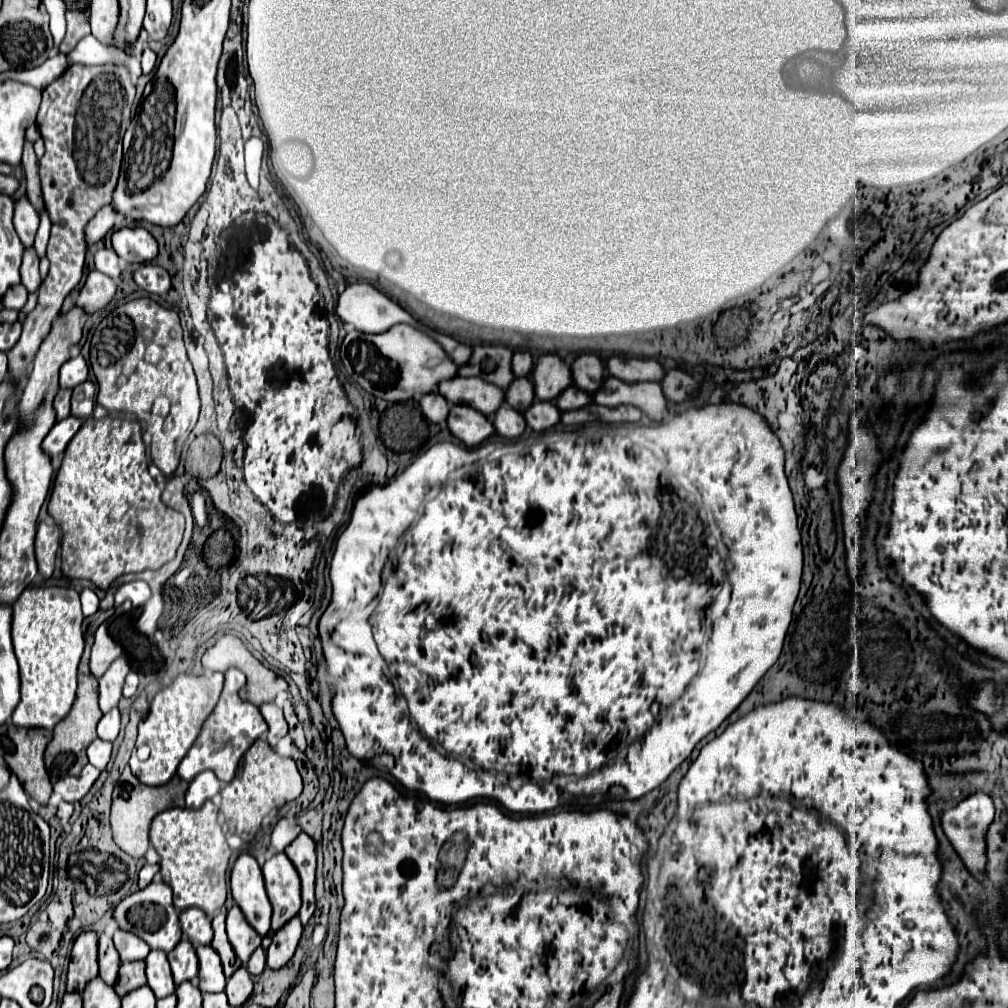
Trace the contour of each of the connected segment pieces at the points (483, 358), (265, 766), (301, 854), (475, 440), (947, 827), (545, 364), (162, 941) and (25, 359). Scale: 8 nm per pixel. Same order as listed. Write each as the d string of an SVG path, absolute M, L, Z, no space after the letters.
M476 344L472 346L470 360L458 368L458 376L480 376L482 380L488 380L490 384L506 390L508 384L514 380L510 370L512 352L514 350L508 346Z
M256 740L244 754L242 764L232 782L222 788L222 814L226 818L228 830L238 834L244 842L250 842L260 830L262 818L274 808L292 802L302 792L302 778L292 758L278 756L266 740Z
M302 832L288 848L286 856L296 866L300 880L302 880L302 908L298 912L298 918L302 924L308 924L308 920L314 914L314 880L316 880L316 842Z
M454 404L450 408L446 424L448 430L466 446L478 446L494 432L490 420L466 404Z
M982 792L972 794L966 800L962 800L956 808L946 810L940 820L942 820L944 834L948 836L948 840L952 842L952 846L960 854L960 858L964 860L970 874L980 884L984 884L984 880L986 880L986 864L988 864L988 858L986 858L986 832L988 832L988 826L994 820L994 804L992 804L992 800Z
M544 354L534 362L530 380L538 400L554 400L572 382L572 376L556 354Z
M154 880L144 890L136 890L122 902L124 902L122 906L128 906L126 920L130 924L130 932L142 938L152 950L170 952L180 942L182 930L178 922L178 912L174 910L174 904L172 904L172 890L168 888L168 884L164 884L162 880Z
M70 66L58 80L54 80L42 94L42 104L38 112L38 130L40 136L44 138L46 152L40 158L40 180L42 180L42 196L44 204L50 212L52 220L52 234L48 242L48 260L50 260L50 272L46 280L40 286L40 296L38 296L38 306L28 314L28 318L22 324L22 336L16 342L12 350L8 350L8 362L10 362L10 376L16 382L22 382L30 368L32 360L48 336L52 328L52 320L58 316L64 298L78 286L82 278L82 268L84 268L84 254L86 254L86 244L84 244L84 224L96 212L112 202L112 188L116 186L120 164L122 164L122 134L130 122L130 110L134 102L136 88L130 80L130 72L120 66Z

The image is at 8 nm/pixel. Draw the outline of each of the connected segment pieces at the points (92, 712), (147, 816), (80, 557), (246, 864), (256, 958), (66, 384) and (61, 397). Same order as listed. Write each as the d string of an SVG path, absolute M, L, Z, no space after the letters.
M98 610L96 614L84 618L83 633L85 648L78 666L76 698L72 705L72 710L68 712L68 716L66 716L64 720L60 720L60 724L56 724L54 736L52 736L52 740L50 740L48 748L46 748L46 754L44 754L46 770L48 770L52 782L58 782L60 778L66 778L66 776L78 776L80 770L88 764L86 748L88 748L88 744L96 738L96 724L98 724L100 718L102 718L102 712L100 712L100 708L98 708L98 680L90 674L89 657L92 640L94 640L94 630L98 628L100 622L104 622L109 618L111 615L109 612L110 611L100 612L100 610Z
M126 766L116 788L112 794L112 814L110 814L110 824L112 824L112 834L114 842L132 858L142 858L144 852L150 846L148 840L148 830L150 822L156 814L168 810L168 808L178 808L184 806L184 794L186 794L188 784L180 780L180 776L174 776L168 784L164 786L146 786L142 784Z
M104 416L102 420L84 420L76 436L70 440L54 480L48 514L62 528L64 536L60 546L62 574L68 578L90 580L102 590L106 590L122 574L156 570L172 560L184 532L184 516L162 504L160 488L148 474L146 446L142 442L140 424L116 418L112 420L112 416Z
M242 854L236 860L236 864L232 868L232 876L230 876L230 888L232 888L232 896L234 896L236 904L248 918L250 926L260 936L264 936L270 928L272 906L266 896L262 870L260 870L256 858L252 858L250 854Z
M256 948L256 950L254 950L254 954L250 956L246 968L248 968L248 972L250 972L252 976L260 974L260 972L266 968L266 952L264 952L264 948Z
M82 356L68 360L60 368L60 388L74 388L74 386L82 384L84 380L88 380L88 366Z
M58 390L56 398L54 398L56 420L64 420L70 416L70 396L72 396L72 390Z

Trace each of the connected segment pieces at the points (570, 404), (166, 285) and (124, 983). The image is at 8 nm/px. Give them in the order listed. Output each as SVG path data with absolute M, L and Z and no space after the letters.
M570 384L554 402L556 402L556 408L560 408L560 410L576 410L576 408L584 408L592 400L590 400L588 392L580 392L580 388Z
M156 264L140 266L134 274L134 280L140 288L144 288L150 294L158 294L158 296L168 294L168 290L172 288L170 274L162 266L156 266Z
M124 962L120 964L120 972L118 972L118 980L114 984L114 992L122 998L128 992L140 988L146 984L146 976L144 976L144 962Z

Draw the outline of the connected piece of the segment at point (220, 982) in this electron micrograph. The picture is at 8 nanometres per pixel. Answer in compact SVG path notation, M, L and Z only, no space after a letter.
M198 946L198 960L200 960L200 990L202 992L222 992L226 978L222 972L222 962L218 952L212 946Z

